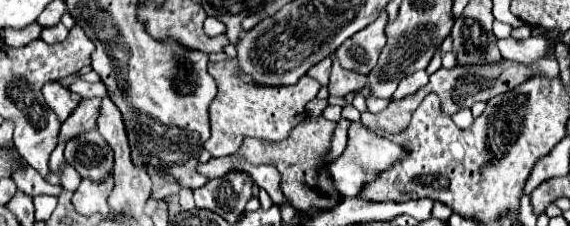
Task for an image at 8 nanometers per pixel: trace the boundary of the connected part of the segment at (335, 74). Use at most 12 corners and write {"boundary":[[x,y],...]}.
{"boundary":[[334,59],[330,95],[362,89],[366,77],[342,69]]}

